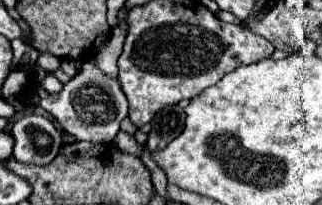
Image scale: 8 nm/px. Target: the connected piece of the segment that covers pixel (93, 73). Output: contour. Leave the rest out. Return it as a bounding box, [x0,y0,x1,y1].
[28,59,128,143]

